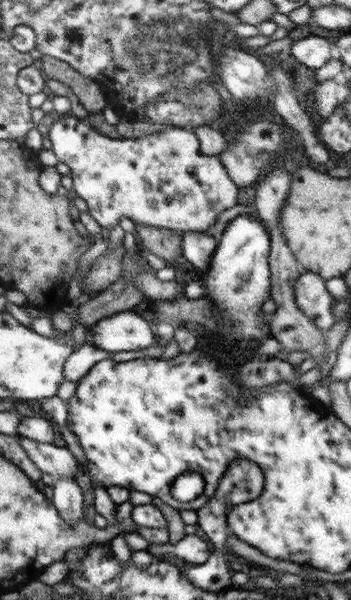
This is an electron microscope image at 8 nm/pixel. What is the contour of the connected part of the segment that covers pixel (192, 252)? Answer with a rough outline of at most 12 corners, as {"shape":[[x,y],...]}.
{"shape":[[184,231],[182,255],[199,274],[207,273],[217,249],[215,238]]}

